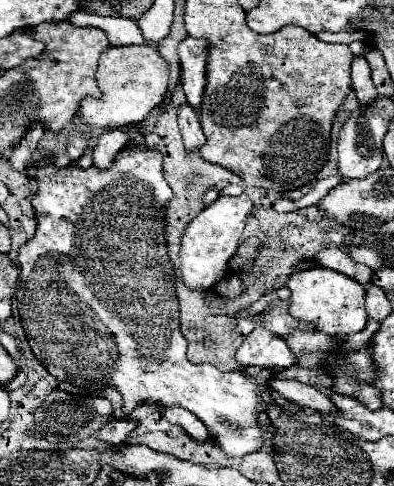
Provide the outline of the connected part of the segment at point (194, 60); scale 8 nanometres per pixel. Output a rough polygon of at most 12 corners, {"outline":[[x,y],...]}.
{"outline":[[208,41],[178,45],[186,101],[200,107],[206,85]]}

